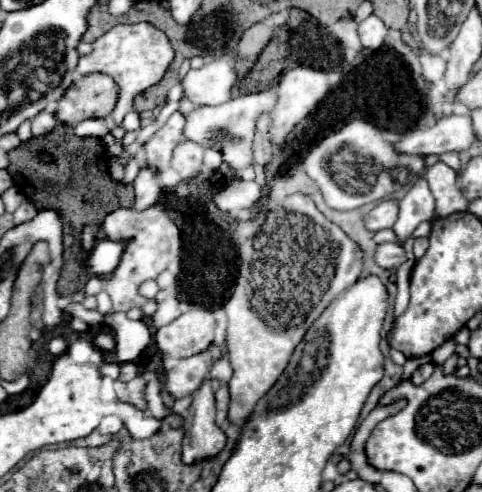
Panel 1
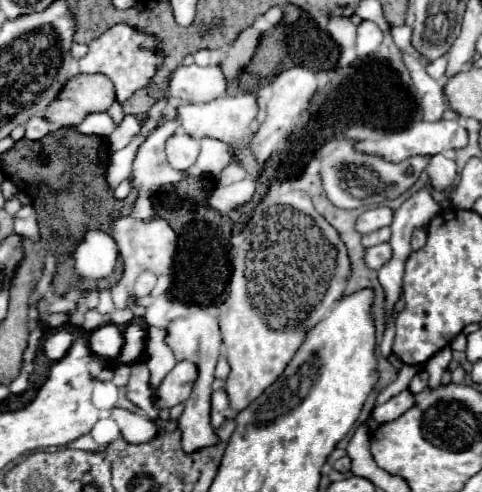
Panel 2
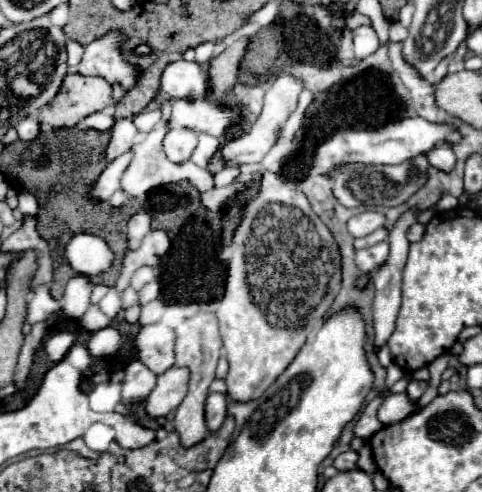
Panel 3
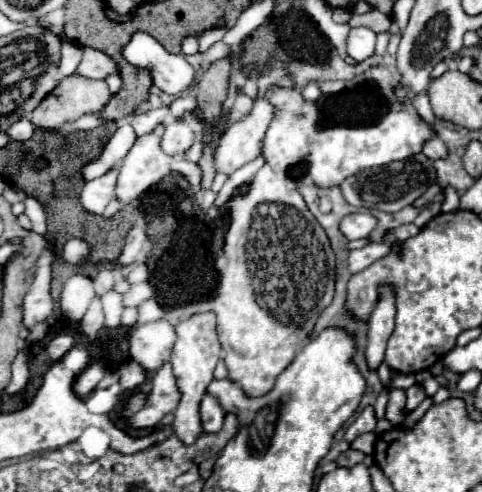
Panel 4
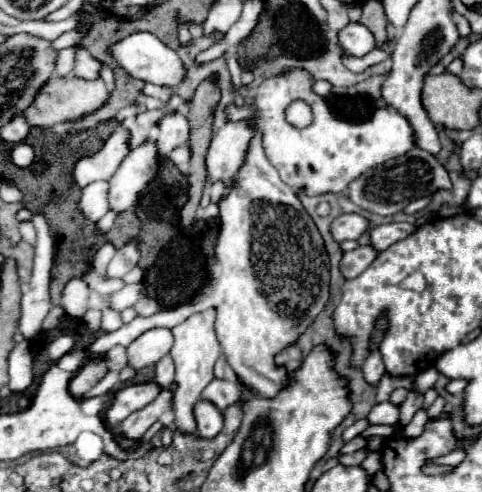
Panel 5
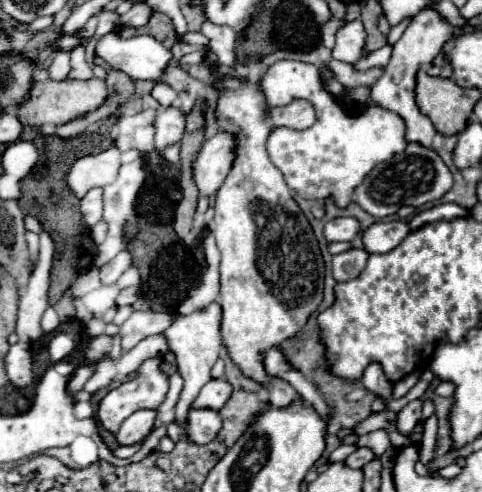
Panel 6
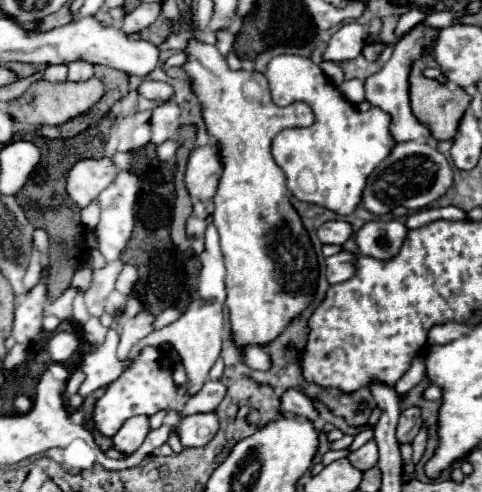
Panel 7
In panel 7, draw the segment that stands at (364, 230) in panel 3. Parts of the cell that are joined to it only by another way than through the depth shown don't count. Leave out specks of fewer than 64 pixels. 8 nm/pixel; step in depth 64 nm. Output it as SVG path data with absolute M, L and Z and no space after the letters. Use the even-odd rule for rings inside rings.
M332 220L318 228L322 244L344 244L352 236L352 224L346 220Z

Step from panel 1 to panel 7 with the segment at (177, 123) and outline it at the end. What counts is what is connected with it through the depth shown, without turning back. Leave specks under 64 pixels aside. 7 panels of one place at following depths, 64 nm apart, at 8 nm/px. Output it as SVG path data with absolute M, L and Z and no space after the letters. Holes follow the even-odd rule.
M122 170L116 180L100 192L100 246L106 260L114 260L126 248L134 226L134 202L140 190L140 178L132 170Z

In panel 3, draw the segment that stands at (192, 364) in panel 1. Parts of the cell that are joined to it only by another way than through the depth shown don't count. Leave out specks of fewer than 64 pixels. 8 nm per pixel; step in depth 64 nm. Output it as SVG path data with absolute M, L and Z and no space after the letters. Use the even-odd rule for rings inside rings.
M172 366L168 372L160 374L156 388L148 396L146 412L152 418L160 418L160 416L166 416L168 412L176 410L188 394L188 382L190 382L188 368Z

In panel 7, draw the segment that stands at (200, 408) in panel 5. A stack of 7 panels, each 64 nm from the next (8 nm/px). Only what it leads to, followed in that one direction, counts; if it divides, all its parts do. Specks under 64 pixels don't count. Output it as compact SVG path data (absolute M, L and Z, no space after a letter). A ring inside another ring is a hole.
M200 412L186 416L176 432L180 436L182 446L204 446L216 436L218 428L220 420L214 412Z

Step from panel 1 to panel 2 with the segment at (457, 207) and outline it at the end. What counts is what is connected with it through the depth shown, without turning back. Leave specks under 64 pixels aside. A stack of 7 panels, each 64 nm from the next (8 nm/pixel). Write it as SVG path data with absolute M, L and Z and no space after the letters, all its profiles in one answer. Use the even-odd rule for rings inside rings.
M436 154L430 158L426 174L434 192L448 192L456 178L456 162L444 154Z

